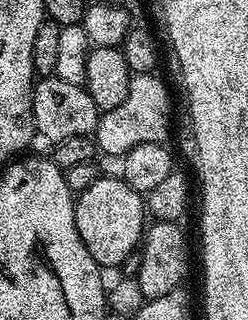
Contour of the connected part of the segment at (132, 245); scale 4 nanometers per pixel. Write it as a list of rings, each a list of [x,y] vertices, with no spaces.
[[[101,176],[75,198],[75,227],[85,248],[89,248],[89,256],[93,256],[100,268],[119,268],[130,253],[140,249],[145,229],[143,218],[145,219],[144,195],[129,188],[129,184],[125,184],[119,176]]]

